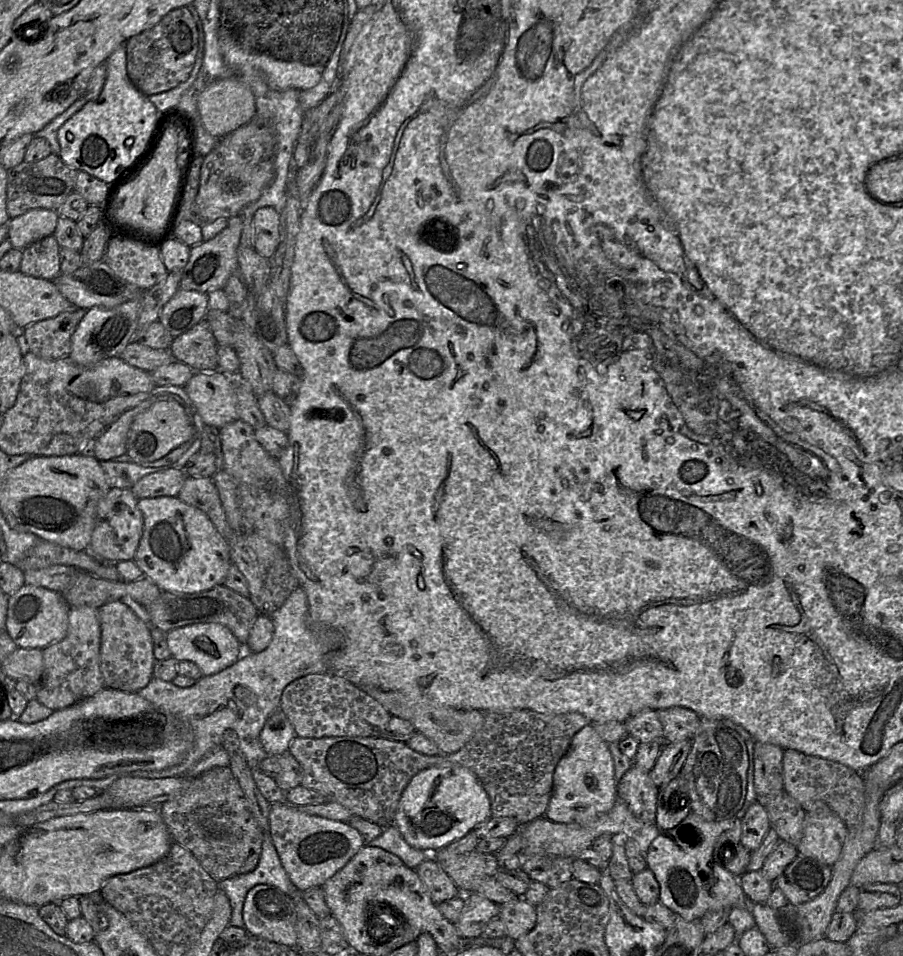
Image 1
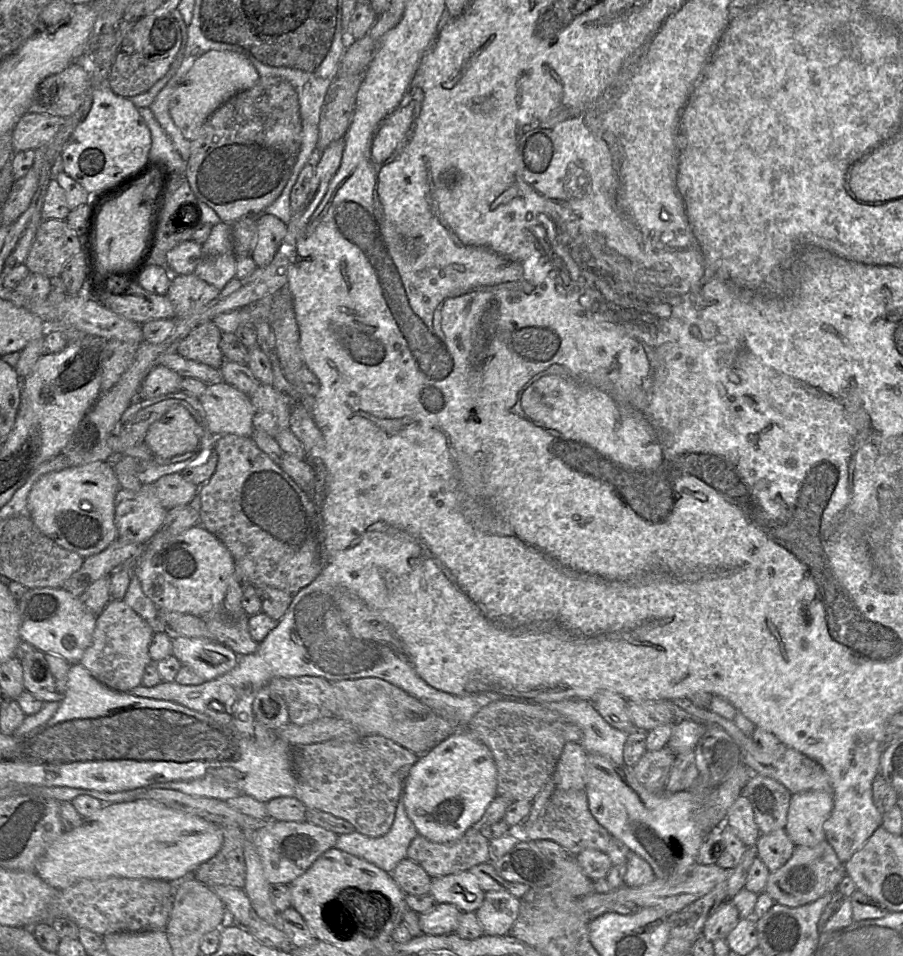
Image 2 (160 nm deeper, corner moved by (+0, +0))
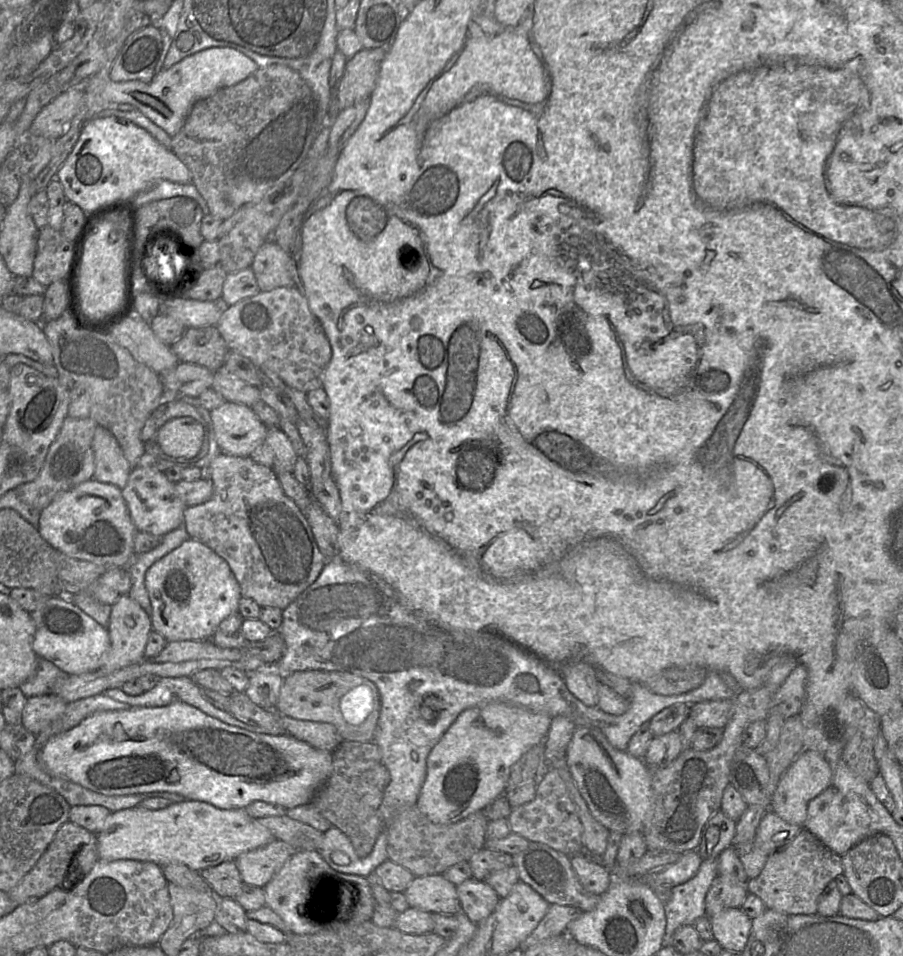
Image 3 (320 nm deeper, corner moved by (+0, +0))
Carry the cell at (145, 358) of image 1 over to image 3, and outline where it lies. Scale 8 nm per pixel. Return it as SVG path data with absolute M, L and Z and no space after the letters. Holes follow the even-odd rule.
M222 368L214 371L211 388L218 392L226 401L252 407L261 400L259 388L235 377Z

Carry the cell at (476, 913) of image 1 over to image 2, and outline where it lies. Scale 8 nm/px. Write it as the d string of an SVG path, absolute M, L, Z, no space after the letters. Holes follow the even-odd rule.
M449 903L436 904L419 914L419 926L425 935L446 935L456 931L459 917L463 913L457 906Z

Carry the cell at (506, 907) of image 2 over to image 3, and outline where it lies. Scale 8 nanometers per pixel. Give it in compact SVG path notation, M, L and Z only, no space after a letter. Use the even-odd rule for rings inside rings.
M475 878L457 885L456 890L461 910L476 925L486 919L501 900L491 886Z

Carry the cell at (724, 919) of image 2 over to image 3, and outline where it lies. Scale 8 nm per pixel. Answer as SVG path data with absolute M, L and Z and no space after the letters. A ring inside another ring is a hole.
M718 874L706 894L706 916L711 918L727 908L741 908L748 893L746 885L734 877Z

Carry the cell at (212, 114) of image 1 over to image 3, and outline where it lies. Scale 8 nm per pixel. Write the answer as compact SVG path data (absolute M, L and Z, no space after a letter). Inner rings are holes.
M212 47L185 57L167 70L153 76L151 80L105 81L103 97L113 103L134 105L171 137L183 127L185 120L200 99L206 98L222 87L235 85L259 68L249 57L229 47Z

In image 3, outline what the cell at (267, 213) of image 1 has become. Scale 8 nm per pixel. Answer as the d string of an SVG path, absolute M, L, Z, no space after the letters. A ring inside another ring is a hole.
M274 241L260 247L251 267L260 291L294 286L291 255Z

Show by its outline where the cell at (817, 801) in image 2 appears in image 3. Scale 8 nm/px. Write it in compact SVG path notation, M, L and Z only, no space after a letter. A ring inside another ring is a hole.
M804 749L781 775L770 809L786 822L803 828L809 802L829 786L831 779L832 771L826 759L814 750Z

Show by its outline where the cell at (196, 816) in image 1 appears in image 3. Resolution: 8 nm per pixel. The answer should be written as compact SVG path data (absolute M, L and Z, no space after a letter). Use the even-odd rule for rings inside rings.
M226 860L200 871L217 898L235 898L244 886L235 860Z

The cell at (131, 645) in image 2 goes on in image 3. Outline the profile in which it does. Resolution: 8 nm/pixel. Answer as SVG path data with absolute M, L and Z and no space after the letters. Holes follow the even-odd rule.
M121 595L112 605L107 631L110 646L101 667L97 671L111 673L125 666L140 662L145 657L145 647L148 636L153 630L150 616L128 595Z

